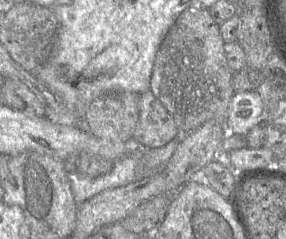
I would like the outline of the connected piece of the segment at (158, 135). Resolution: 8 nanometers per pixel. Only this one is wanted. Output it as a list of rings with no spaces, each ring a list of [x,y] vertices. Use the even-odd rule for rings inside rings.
[[[149,89],[139,96],[139,117],[132,139],[144,149],[165,146],[178,136],[173,118]]]

